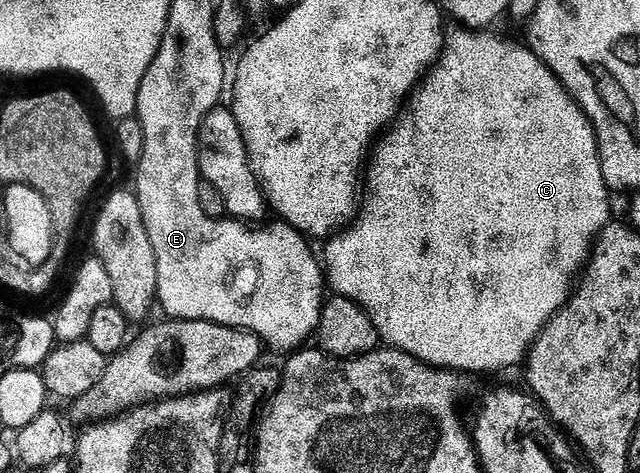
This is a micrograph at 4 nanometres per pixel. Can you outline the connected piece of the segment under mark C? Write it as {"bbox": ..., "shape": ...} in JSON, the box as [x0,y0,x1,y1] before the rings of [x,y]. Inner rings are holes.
{"bbox":[322,27,612,373],"shape":[[[468,27],[458,29],[453,37],[451,34],[447,38],[439,62],[421,80],[402,116],[375,146],[366,173],[368,202],[365,205],[363,202],[351,227],[327,238],[325,245],[328,246],[324,249],[324,257],[322,253],[322,261],[331,292],[362,306],[385,346],[399,349],[417,361],[445,371],[496,373],[499,369],[514,368],[519,361],[521,364],[539,333],[567,303],[578,274],[589,260],[596,238],[610,223],[611,217],[608,216],[612,213],[612,205],[608,202],[610,190],[600,166],[596,130],[583,109],[574,104],[560,80],[552,76],[548,66],[527,44],[507,45],[492,33],[472,33],[476,31]]]}

